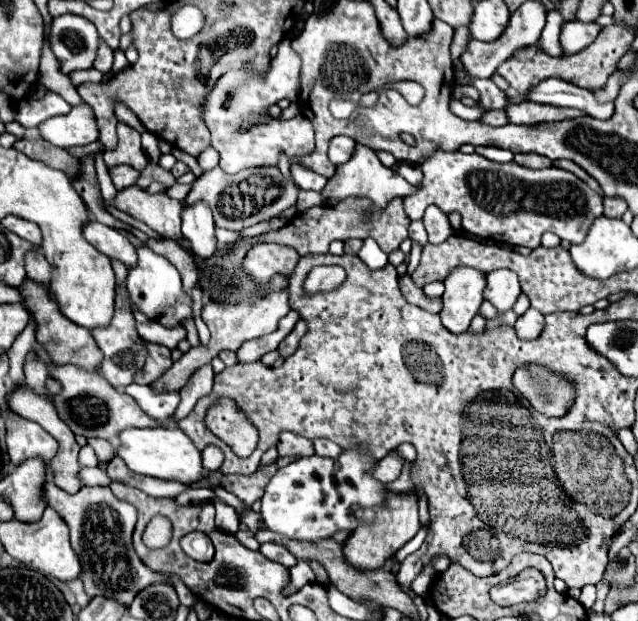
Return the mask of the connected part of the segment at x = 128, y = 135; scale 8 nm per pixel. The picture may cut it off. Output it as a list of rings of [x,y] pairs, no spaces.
[[[125,123],[117,125],[117,135],[119,135],[117,147],[103,153],[103,159],[105,159],[107,167],[125,163],[125,165],[135,167],[137,171],[143,171],[149,161],[147,161],[147,155],[143,151],[143,147],[141,147],[141,135]]]

